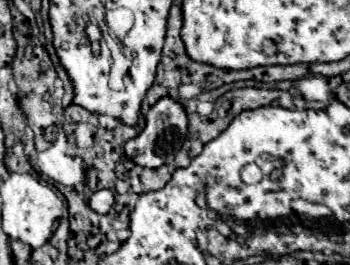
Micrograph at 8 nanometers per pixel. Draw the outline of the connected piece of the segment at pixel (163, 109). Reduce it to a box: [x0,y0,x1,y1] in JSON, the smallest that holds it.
[124,96,188,168]

